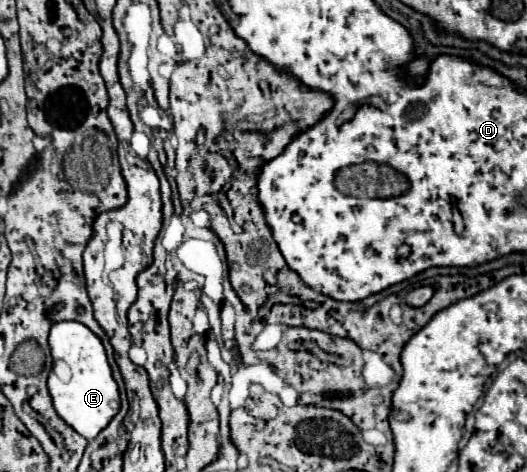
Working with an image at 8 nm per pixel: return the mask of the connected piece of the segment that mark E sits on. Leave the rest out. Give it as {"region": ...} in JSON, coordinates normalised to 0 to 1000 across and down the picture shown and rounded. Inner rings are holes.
{"region":[[[152,682],[99,686],[91,729],[95,729],[95,750],[99,750],[91,826],[99,839],[102,869],[152,924],[159,924],[163,932],[175,932],[209,894],[209,886],[228,869],[224,814],[213,801],[213,784],[201,763],[197,733],[190,716],[178,712]]]}

